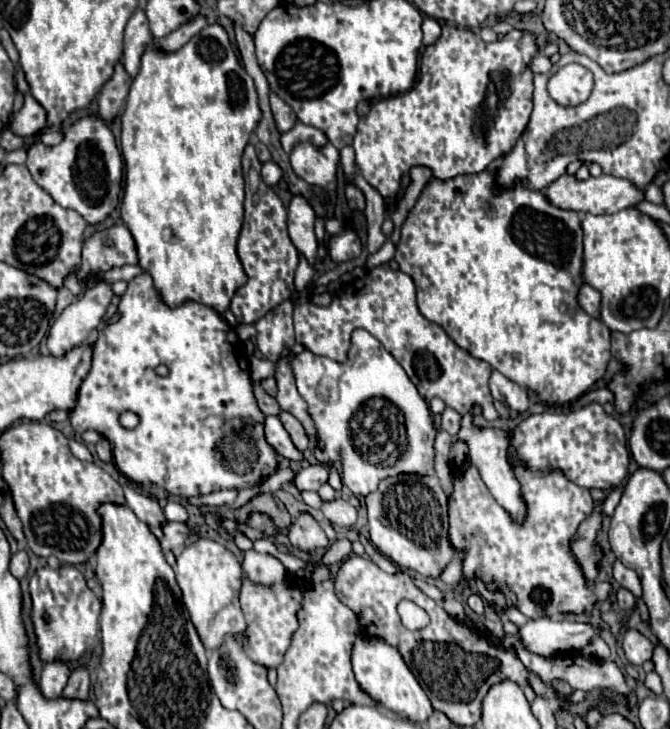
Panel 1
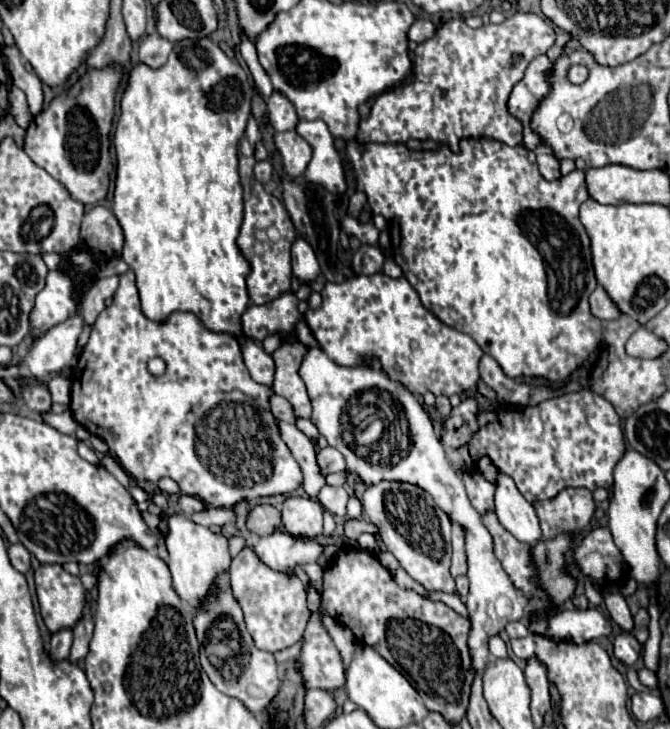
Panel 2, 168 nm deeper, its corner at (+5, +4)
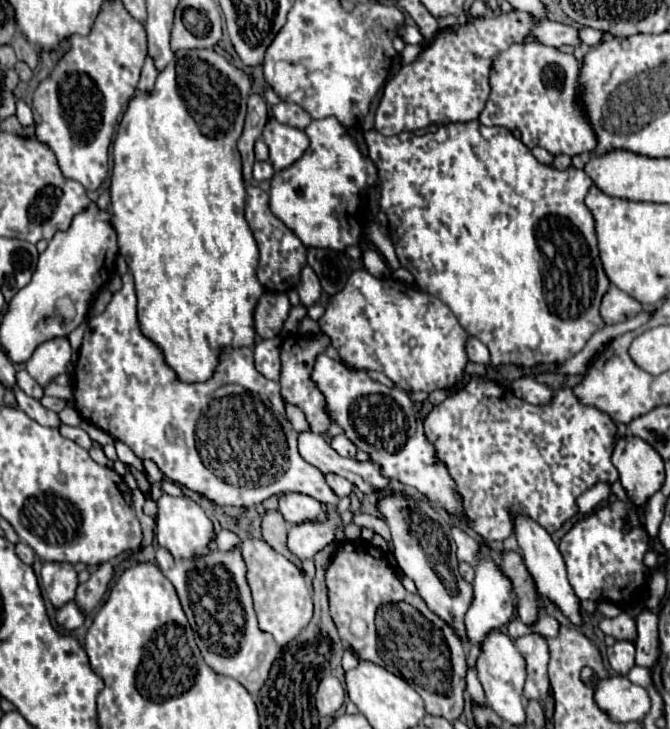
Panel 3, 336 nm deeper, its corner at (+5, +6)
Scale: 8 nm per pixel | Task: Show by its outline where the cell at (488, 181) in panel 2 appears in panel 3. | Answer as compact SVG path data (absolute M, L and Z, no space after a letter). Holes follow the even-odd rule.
M471 120L465 124L449 124L439 126L437 132L427 132L423 136L415 136L413 132L401 132L397 136L383 136L377 130L369 130L363 134L363 140L369 150L369 158L377 166L377 184L381 188L381 200L379 206L387 214L389 220L389 234L397 252L397 258L403 268L407 268L411 274L415 274L415 284L439 298L445 306L451 308L459 324L475 338L479 338L491 352L491 370L489 378L499 380L499 372L495 368L503 364L515 364L515 366L539 366L539 364L561 364L569 358L573 358L577 352L583 350L587 340L603 328L603 320L599 316L599 304L609 288L609 278L605 278L599 250L597 250L597 238L595 238L595 226L593 218L585 206L585 196L589 188L593 186L591 178L573 166L567 170L555 170L553 166L539 164L531 150L515 138L507 128L501 126L481 126L479 120Z

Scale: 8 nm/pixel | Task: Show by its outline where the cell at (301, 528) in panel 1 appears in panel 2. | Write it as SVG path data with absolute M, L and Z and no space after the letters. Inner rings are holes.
M289 496L283 502L283 526L297 538L315 538L323 534L323 506L311 498Z

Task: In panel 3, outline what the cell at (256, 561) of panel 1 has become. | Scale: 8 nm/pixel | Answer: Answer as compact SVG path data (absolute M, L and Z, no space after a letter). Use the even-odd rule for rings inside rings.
M329 508L329 514L323 520L315 522L303 522L297 526L291 526L287 534L287 548L299 558L307 560L313 558L317 552L321 552L327 544L335 540L335 530L339 528L341 518L339 514Z

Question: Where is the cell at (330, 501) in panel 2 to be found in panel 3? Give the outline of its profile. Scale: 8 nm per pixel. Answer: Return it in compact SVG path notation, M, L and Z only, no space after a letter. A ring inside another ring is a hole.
M327 474L325 476L325 482L333 490L333 494L339 496L339 498L345 498L345 496L349 496L353 492L353 484L347 478L341 478L337 474Z

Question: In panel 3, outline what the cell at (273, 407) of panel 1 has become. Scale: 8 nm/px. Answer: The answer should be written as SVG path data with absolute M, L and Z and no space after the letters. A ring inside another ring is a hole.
M285 404L285 410L287 410L287 418L289 418L289 422L293 424L293 428L295 428L297 432L305 432L305 430L309 430L309 424L305 422L305 416L301 414L301 410L299 410L297 406L293 406L293 404Z

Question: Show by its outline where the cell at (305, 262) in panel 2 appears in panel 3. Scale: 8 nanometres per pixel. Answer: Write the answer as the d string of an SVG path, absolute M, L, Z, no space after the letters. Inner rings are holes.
M303 266L303 270L301 270L301 282L297 286L297 292L301 296L301 304L303 306L315 304L319 300L319 296L321 296L319 278L317 278L317 274L309 266Z

